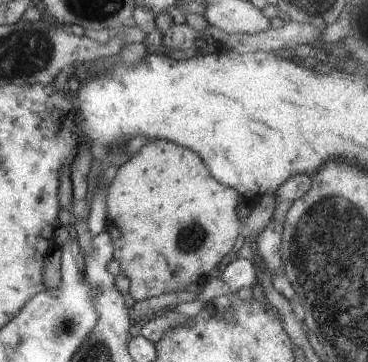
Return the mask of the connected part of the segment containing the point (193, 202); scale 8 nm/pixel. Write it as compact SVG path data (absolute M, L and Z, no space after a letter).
M149 140L139 151L135 152L129 161L123 163L118 169L113 181L108 184L106 193L106 227L114 245L113 258L119 261L120 271L130 279L130 294L136 302L149 299L150 297L159 297L165 293L177 293L185 291L189 284L202 285L206 276L209 275L225 255L230 254L235 245L235 240L240 233L243 232L243 221L240 221L235 213L237 203L241 203L242 199L238 191L233 187L224 186L214 177L209 175L207 165L203 163L203 159L199 154L195 155L192 149L183 147L179 144L167 140Z

